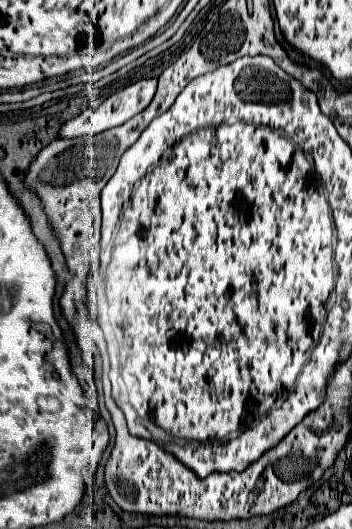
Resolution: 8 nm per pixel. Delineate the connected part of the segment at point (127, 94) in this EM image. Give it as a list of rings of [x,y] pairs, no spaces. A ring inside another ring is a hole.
[[[143,78],[115,94],[111,94],[91,116],[87,112],[63,124],[59,136],[75,138],[75,136],[97,136],[103,130],[113,126],[121,126],[141,110],[149,106],[157,90],[157,78]]]

